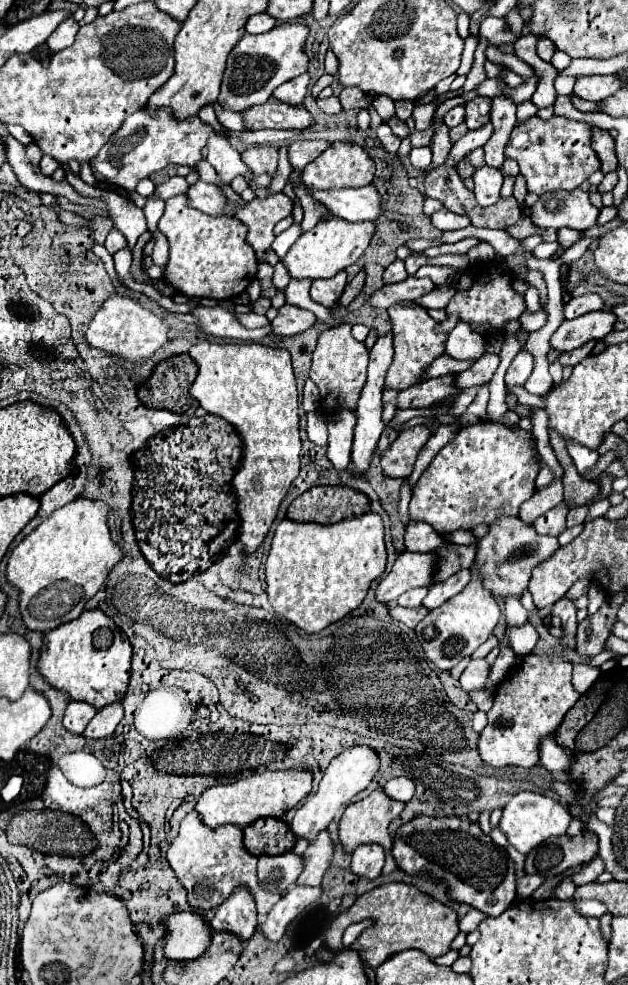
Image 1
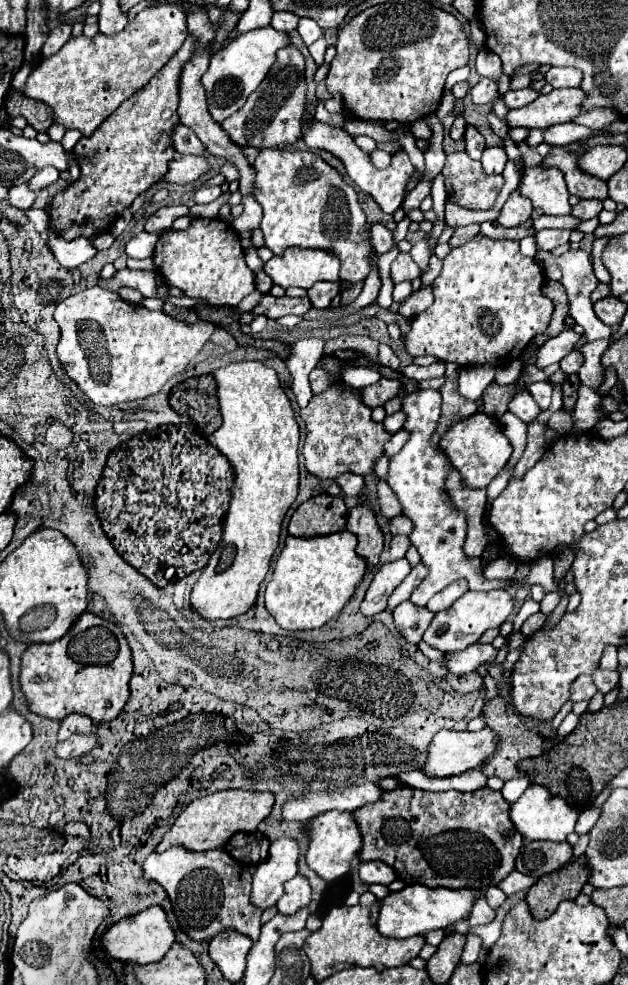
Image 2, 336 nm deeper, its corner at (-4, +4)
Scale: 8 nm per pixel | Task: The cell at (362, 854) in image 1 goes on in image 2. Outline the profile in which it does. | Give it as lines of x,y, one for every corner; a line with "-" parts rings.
361,862
359,876
365,884
383,884
383,886
389,886
397,878
397,874
383,862

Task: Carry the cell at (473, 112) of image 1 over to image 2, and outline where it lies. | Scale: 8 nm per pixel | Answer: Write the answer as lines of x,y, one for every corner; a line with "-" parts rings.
467,126
467,132
465,132
465,144
467,144
467,154
473,158
473,160
479,160
483,150
485,150
485,140
483,136
477,132
477,128
473,126

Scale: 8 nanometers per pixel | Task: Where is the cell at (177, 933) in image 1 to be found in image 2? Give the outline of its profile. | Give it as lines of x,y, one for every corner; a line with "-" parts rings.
151,906
135,916
123,918
111,924
109,928
105,928
105,932
101,934
101,946
109,958
121,962
135,962
135,964
151,964
161,960
173,942
175,942
175,934
161,906

